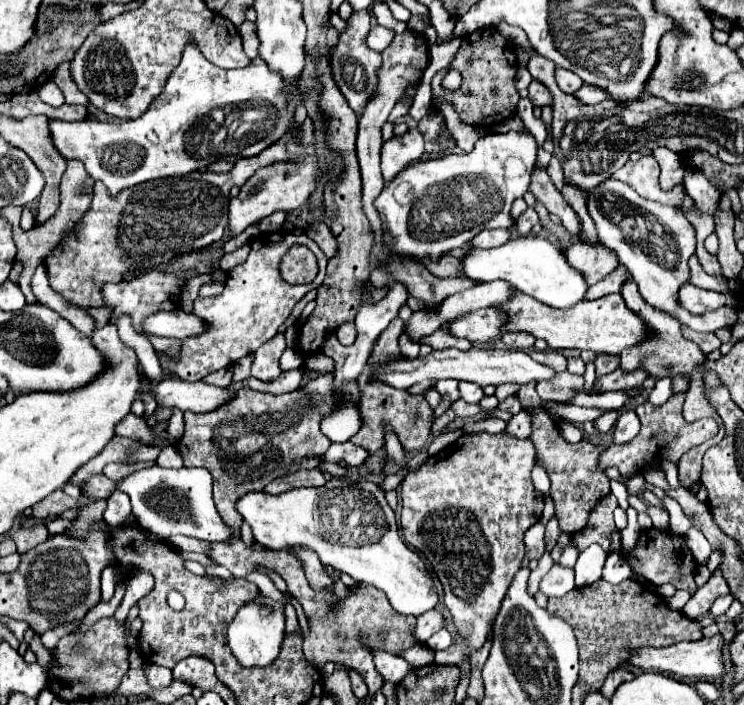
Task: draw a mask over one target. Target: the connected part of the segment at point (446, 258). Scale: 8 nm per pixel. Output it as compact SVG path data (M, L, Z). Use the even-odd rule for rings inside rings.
M464 249L446 251L446 255L442 255L438 263L428 263L428 271L434 273L436 277L462 277L458 273L460 273L460 263L464 253L466 253Z

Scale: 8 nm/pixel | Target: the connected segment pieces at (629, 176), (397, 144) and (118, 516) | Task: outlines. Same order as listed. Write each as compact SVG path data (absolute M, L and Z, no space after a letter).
M652 155L640 157L638 161L628 161L622 169L618 169L612 177L618 181L628 183L636 193L640 193L646 199L664 203L664 205L682 205L684 199L684 187L674 187L672 191L662 191L658 185L660 167Z
M408 129L404 135L386 141L382 147L384 181L392 181L408 163L420 159L422 153L424 153L424 141L418 129Z
M114 491L108 499L106 511L104 511L104 521L108 525L122 525L126 515L130 515L130 497L124 491Z

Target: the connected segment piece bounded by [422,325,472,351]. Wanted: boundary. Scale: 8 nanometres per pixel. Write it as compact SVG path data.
M442 325L436 333L432 333L430 337L424 337L422 339L422 343L428 343L428 345L432 345L432 349L448 349L448 347L458 347L458 349L462 349L462 351L468 351L472 345L470 345L470 341L466 341L466 339L456 339L454 335L450 335L448 331L446 331L446 325Z

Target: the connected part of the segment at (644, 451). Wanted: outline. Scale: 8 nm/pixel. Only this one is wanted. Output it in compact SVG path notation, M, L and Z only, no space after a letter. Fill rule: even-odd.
M684 393L674 395L668 399L666 405L654 407L652 403L642 403L636 407L636 415L642 421L640 433L632 439L632 443L624 445L610 445L606 451L600 453L600 467L616 467L622 475L630 475L634 469L644 469L648 465L660 465L662 459L672 459L678 463L678 459L692 447L704 443L706 439L713 438L718 432L718 425L712 418L703 418L694 423L686 423L682 419L682 403Z

